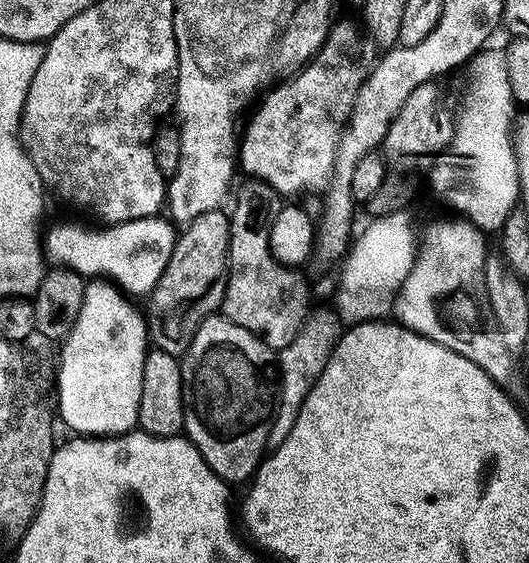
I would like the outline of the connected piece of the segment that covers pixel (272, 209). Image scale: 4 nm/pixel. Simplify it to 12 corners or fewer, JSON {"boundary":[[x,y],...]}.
{"boundary":[[254,178],[230,209],[222,315],[282,350],[313,311],[269,254],[281,197]]}

